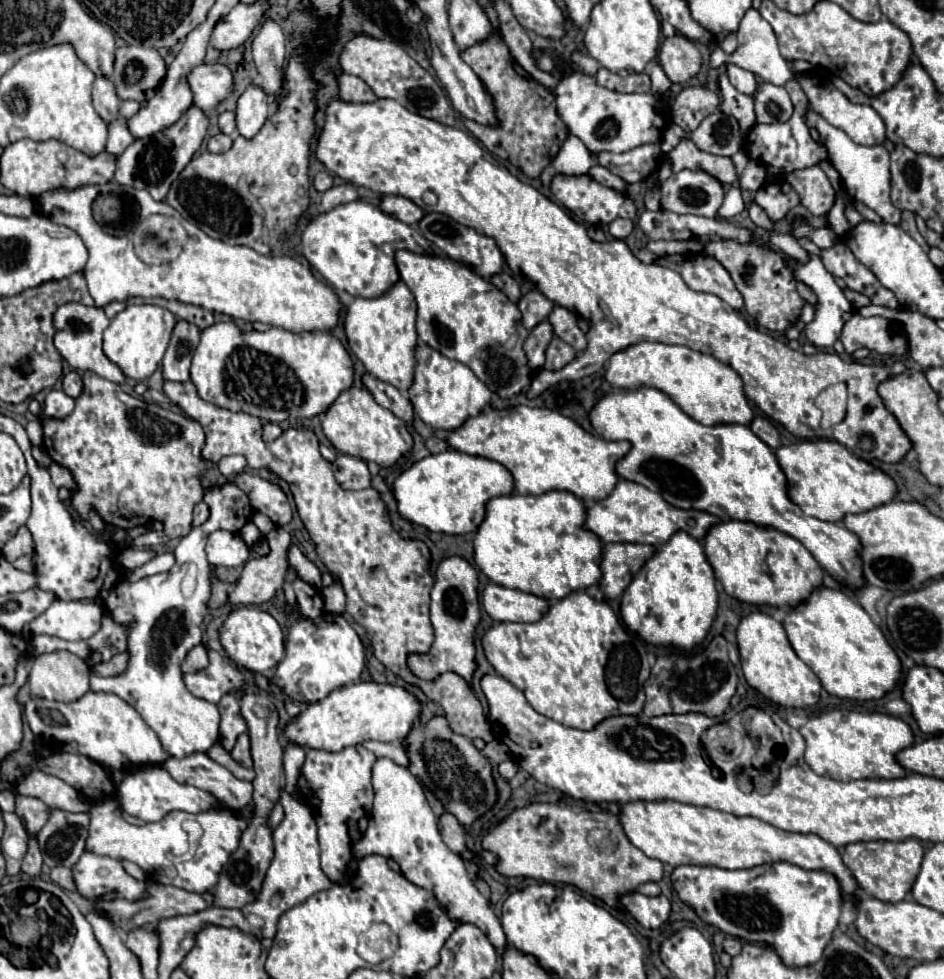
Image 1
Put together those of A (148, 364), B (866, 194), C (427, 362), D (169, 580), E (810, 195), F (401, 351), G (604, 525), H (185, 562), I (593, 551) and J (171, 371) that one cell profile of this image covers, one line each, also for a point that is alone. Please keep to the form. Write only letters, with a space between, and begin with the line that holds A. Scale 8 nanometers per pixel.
A
B
C
D H
E
F
G
I
J

